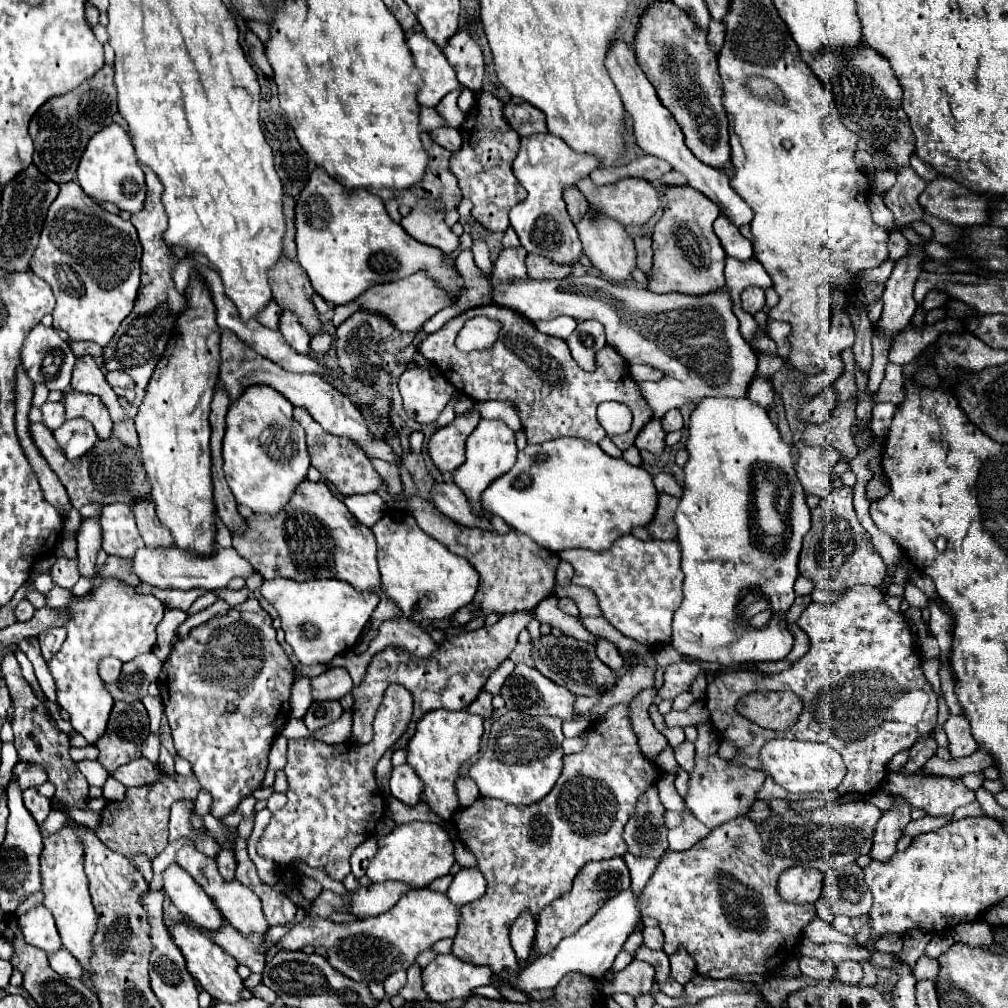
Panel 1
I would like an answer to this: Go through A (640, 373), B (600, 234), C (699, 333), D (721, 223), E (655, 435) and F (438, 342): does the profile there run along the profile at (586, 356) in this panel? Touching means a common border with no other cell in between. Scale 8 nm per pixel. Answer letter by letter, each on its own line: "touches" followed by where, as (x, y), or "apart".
A: apart
B: apart
C: touches (600, 324)
D: apart
E: apart
F: touches (576, 361)

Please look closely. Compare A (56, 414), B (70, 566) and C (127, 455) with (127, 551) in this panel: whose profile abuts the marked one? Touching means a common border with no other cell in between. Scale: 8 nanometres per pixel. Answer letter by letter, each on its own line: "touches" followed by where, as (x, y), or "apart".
A: apart
B: apart
C: touches (119, 502)

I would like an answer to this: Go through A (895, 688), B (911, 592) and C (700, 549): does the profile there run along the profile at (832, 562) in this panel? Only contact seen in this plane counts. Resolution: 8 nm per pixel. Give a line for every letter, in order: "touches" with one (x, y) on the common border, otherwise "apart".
A: touches (863, 584)
B: apart
C: touches (802, 541)

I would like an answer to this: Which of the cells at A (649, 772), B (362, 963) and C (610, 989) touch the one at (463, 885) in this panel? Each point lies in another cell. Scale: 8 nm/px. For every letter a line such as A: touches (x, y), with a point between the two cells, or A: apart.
A: touches (485, 888)
B: touches (451, 901)
C: apart

